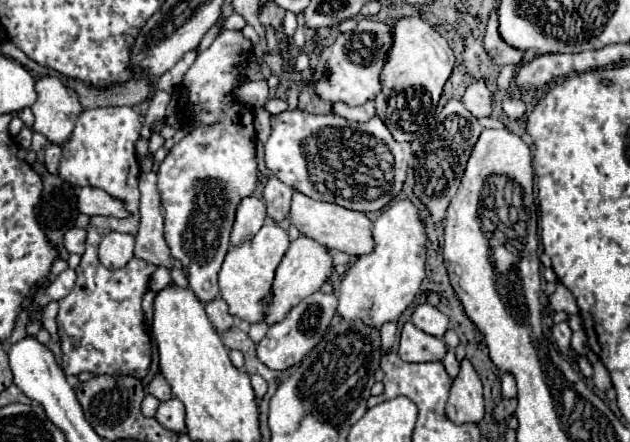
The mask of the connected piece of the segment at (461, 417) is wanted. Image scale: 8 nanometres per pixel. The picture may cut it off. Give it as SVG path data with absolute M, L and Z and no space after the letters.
M469 359L459 363L459 375L453 379L445 413L455 423L479 423L485 415L481 379Z

